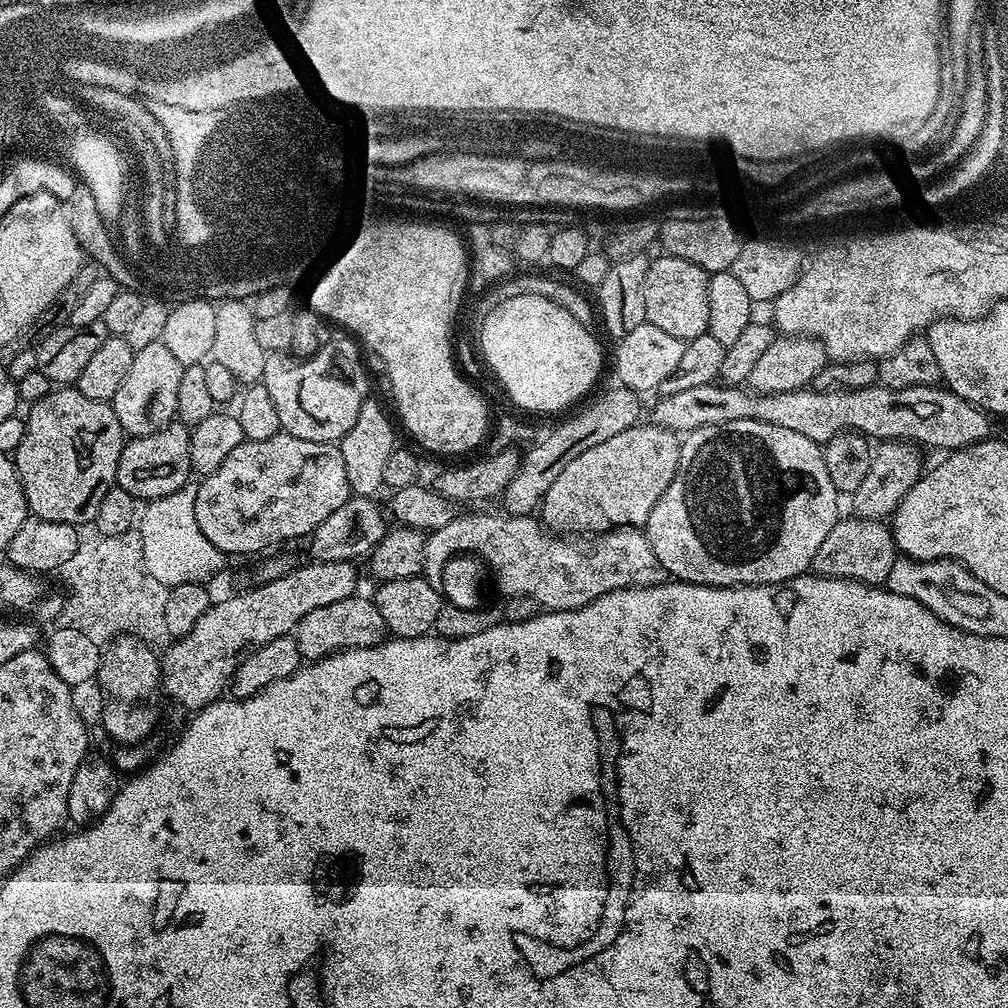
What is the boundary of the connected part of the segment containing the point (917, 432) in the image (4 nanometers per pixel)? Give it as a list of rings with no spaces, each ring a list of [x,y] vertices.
[[[719,382],[706,386],[694,386],[694,390],[678,390],[678,394],[661,395],[660,401],[652,408],[651,423],[660,428],[669,428],[677,434],[695,433],[701,428],[718,426],[735,420],[761,420],[774,426],[782,426],[782,430],[794,430],[794,434],[802,434],[802,438],[810,438],[816,444],[824,446],[829,440],[841,433],[851,430],[865,438],[876,442],[907,441],[928,448],[944,448],[955,450],[965,448],[989,439],[993,435],[993,417],[982,408],[974,407],[962,397],[949,392],[944,386],[910,386],[909,388],[885,388],[879,383],[865,388],[849,388],[838,386],[829,392],[819,392],[816,386],[790,390],[789,392],[759,393],[747,387],[728,387]]]

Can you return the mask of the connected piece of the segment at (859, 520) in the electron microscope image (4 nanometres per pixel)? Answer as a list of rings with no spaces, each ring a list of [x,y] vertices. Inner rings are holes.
[[[850,516],[849,520],[837,519],[822,546],[818,546],[811,571],[817,576],[837,576],[843,580],[861,580],[863,584],[883,585],[898,559],[891,527],[883,519]]]

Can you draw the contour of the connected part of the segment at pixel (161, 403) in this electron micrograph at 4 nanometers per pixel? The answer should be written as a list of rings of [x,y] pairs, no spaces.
[[[162,342],[135,349],[130,374],[122,378],[118,394],[110,401],[118,422],[129,437],[154,434],[177,419],[178,385],[182,383],[184,369],[185,365],[180,364]]]

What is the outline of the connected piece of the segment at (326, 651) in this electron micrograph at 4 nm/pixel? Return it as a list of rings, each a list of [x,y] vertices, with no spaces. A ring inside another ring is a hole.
[[[353,594],[350,598],[342,598],[342,602],[330,602],[330,606],[318,606],[318,610],[310,610],[306,618],[297,622],[294,635],[301,661],[321,660],[351,648],[369,648],[385,639],[386,629],[382,614],[378,614],[375,599],[368,597],[367,600],[360,595]]]

